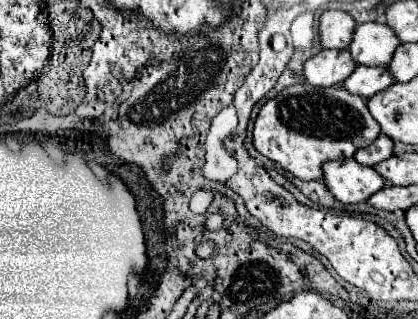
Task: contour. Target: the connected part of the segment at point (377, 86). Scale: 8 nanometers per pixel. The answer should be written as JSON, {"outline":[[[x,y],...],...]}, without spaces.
{"outline":[[[357,66],[355,72],[343,82],[343,88],[347,92],[353,92],[361,98],[371,98],[373,94],[385,90],[391,86],[395,80],[387,72],[387,68],[367,68],[367,66]]]}

